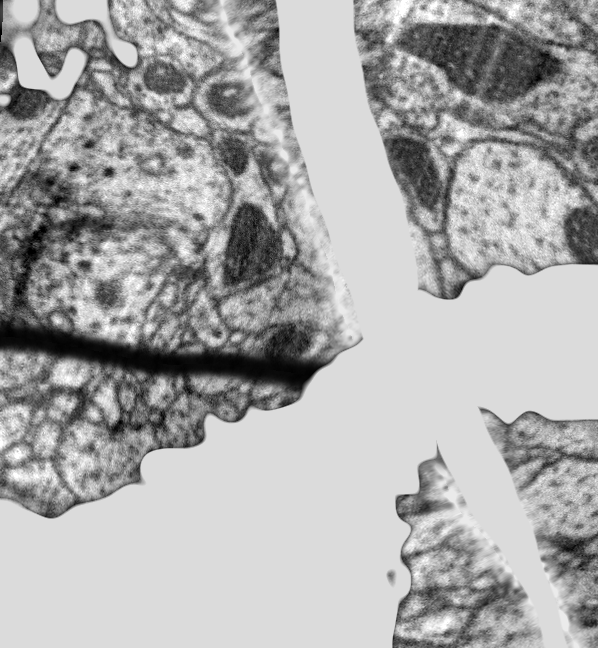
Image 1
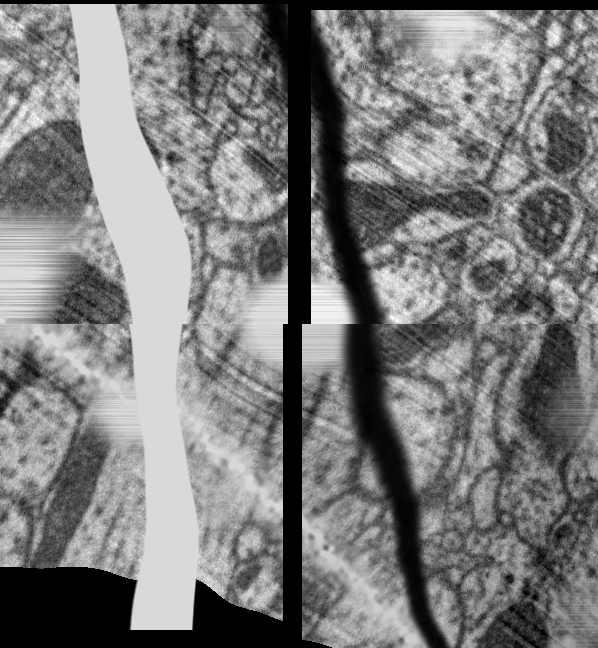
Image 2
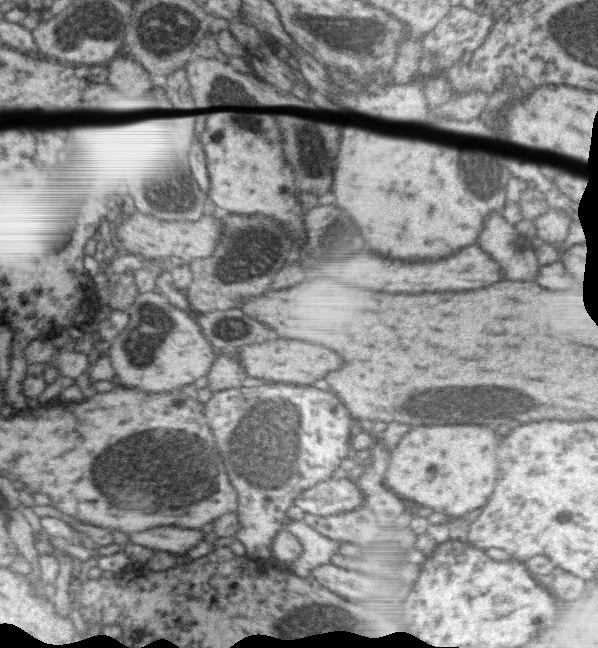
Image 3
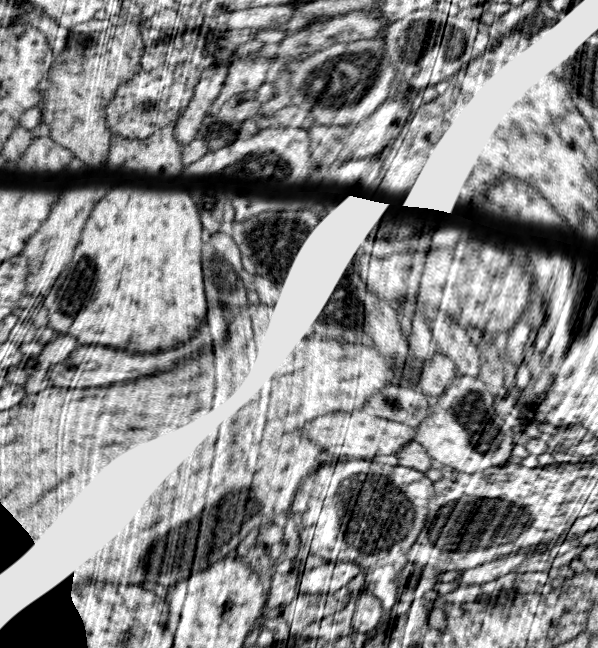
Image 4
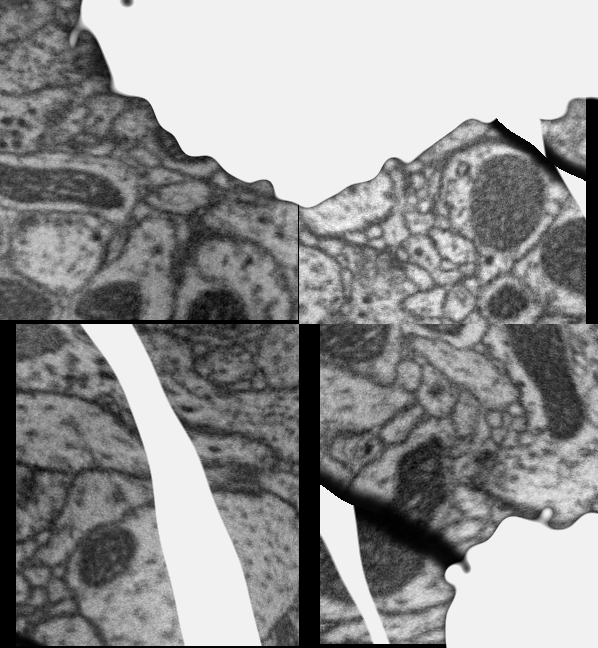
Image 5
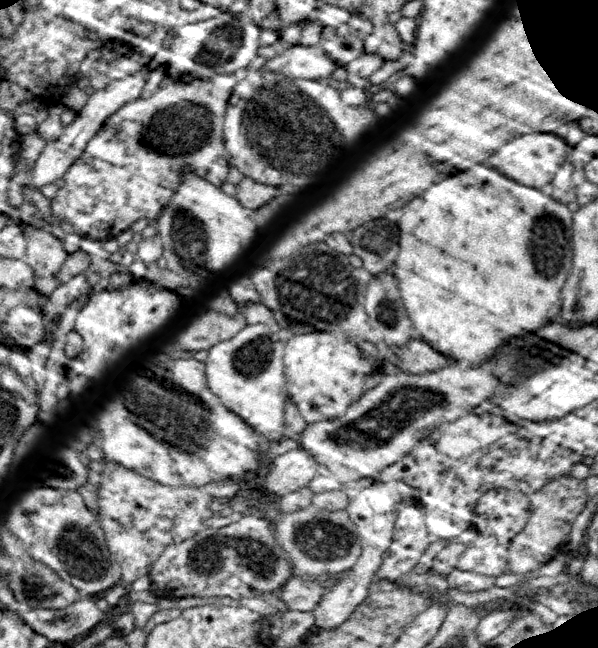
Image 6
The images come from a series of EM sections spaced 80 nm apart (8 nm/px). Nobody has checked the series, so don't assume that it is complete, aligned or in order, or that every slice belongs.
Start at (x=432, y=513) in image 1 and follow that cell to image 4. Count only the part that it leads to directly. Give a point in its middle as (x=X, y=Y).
(x=324, y=578)

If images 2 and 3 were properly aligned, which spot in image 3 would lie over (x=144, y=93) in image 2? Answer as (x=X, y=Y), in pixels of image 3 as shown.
(x=65, y=452)

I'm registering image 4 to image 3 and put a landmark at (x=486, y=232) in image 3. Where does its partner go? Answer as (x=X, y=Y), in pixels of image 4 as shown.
(x=79, y=339)

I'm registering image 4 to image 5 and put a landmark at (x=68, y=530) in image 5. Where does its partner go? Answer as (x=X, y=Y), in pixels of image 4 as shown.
(x=33, y=294)

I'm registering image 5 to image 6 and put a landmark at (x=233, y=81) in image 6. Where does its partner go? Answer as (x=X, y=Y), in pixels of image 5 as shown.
(x=518, y=262)

